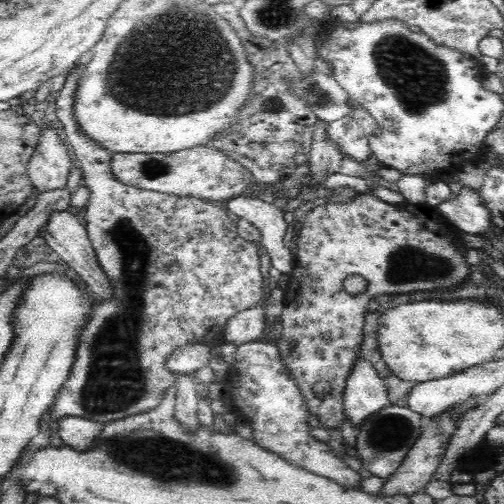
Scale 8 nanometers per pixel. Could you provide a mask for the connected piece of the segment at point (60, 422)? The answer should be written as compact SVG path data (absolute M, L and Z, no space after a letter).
M64 415L57 418L57 433L68 446L76 450L88 450L95 444L103 423L80 416Z

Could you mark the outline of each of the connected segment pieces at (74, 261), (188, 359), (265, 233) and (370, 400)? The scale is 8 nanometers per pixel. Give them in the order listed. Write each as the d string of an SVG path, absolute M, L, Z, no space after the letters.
M68 210L51 212L40 235L46 244L60 255L61 260L65 261L72 270L75 270L82 277L81 280L93 292L96 301L103 301L112 296L110 279L98 262L96 251L87 235L87 228L80 224L74 213L70 213Z
M194 343L181 346L166 358L166 367L174 374L193 373L209 366L213 345Z
M246 193L225 200L224 206L233 217L245 218L258 228L272 267L289 276L298 269L293 252L284 244L286 222L282 209Z
M359 358L348 378L343 394L343 413L359 429L365 418L390 405L384 379L370 361Z

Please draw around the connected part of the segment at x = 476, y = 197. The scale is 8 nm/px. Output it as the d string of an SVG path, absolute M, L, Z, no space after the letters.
M461 186L454 198L445 200L436 207L449 224L461 232L484 234L492 226L486 203L482 201L478 190L472 187Z

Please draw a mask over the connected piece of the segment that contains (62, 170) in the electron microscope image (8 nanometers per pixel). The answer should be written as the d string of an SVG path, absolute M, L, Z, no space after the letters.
M51 127L41 128L40 142L27 162L28 178L34 191L57 189L66 185L72 160L68 146L60 140L58 131Z

